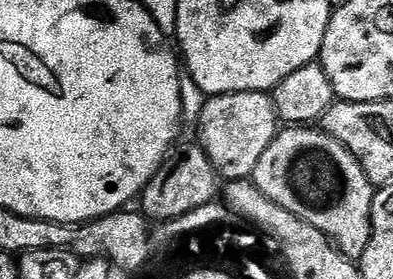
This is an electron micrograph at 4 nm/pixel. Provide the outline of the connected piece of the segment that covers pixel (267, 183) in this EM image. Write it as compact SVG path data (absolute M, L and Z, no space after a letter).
M286 127L275 137L274 142L264 151L260 163L256 163L253 183L280 207L300 211L300 215L316 231L320 231L334 242L342 253L351 259L361 259L370 242L370 231L374 227L374 195L376 186L368 179L362 164L355 159L352 151L344 147L332 135L318 127Z

